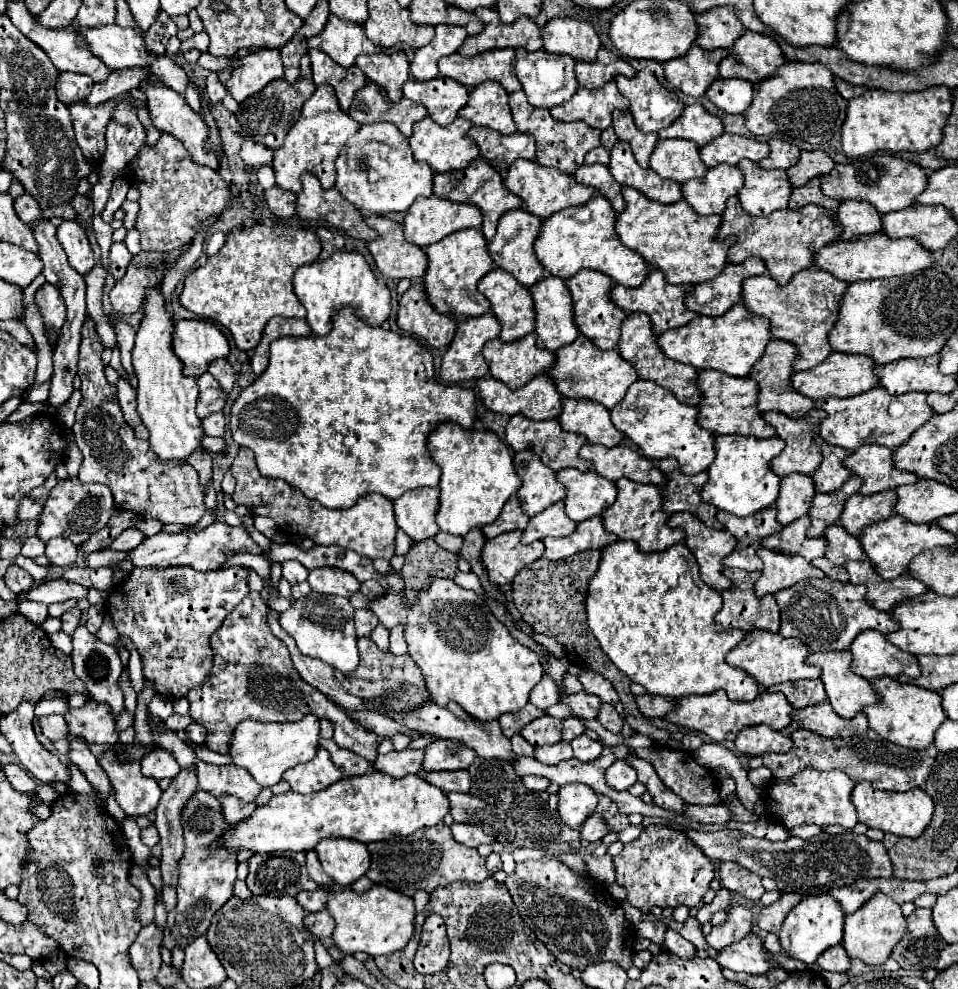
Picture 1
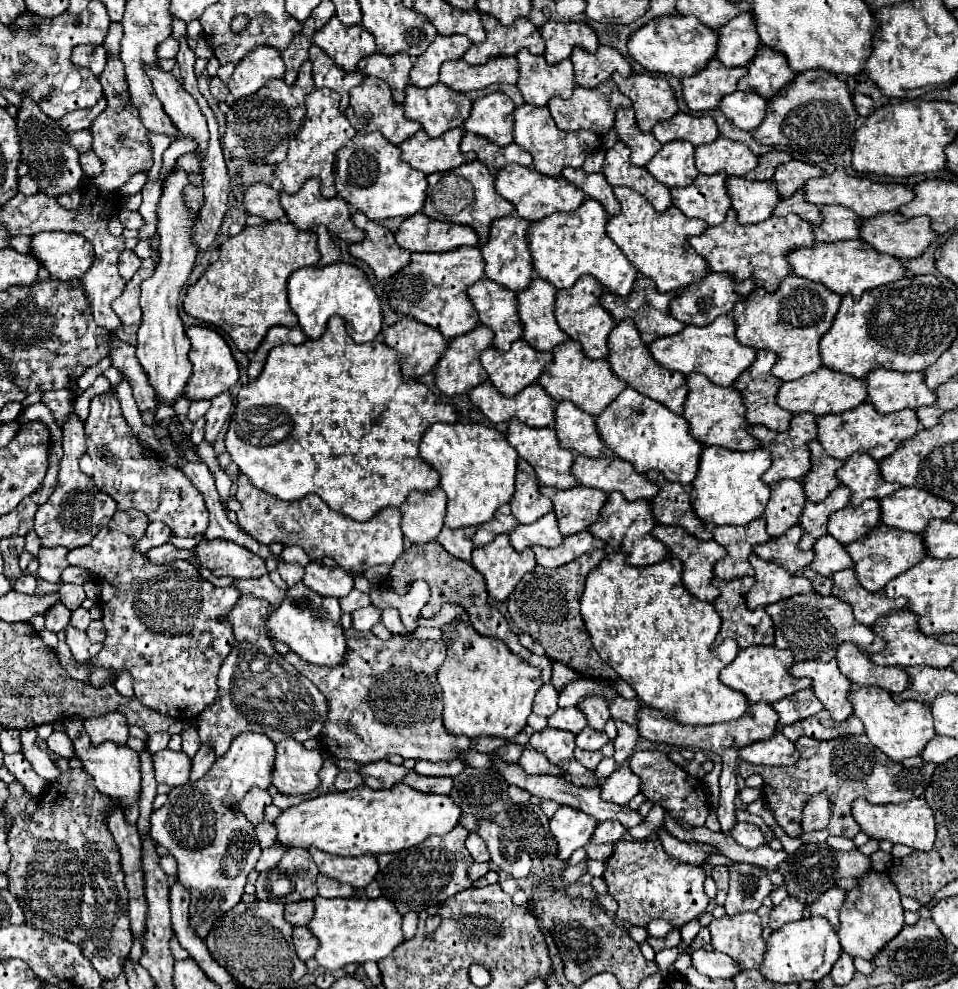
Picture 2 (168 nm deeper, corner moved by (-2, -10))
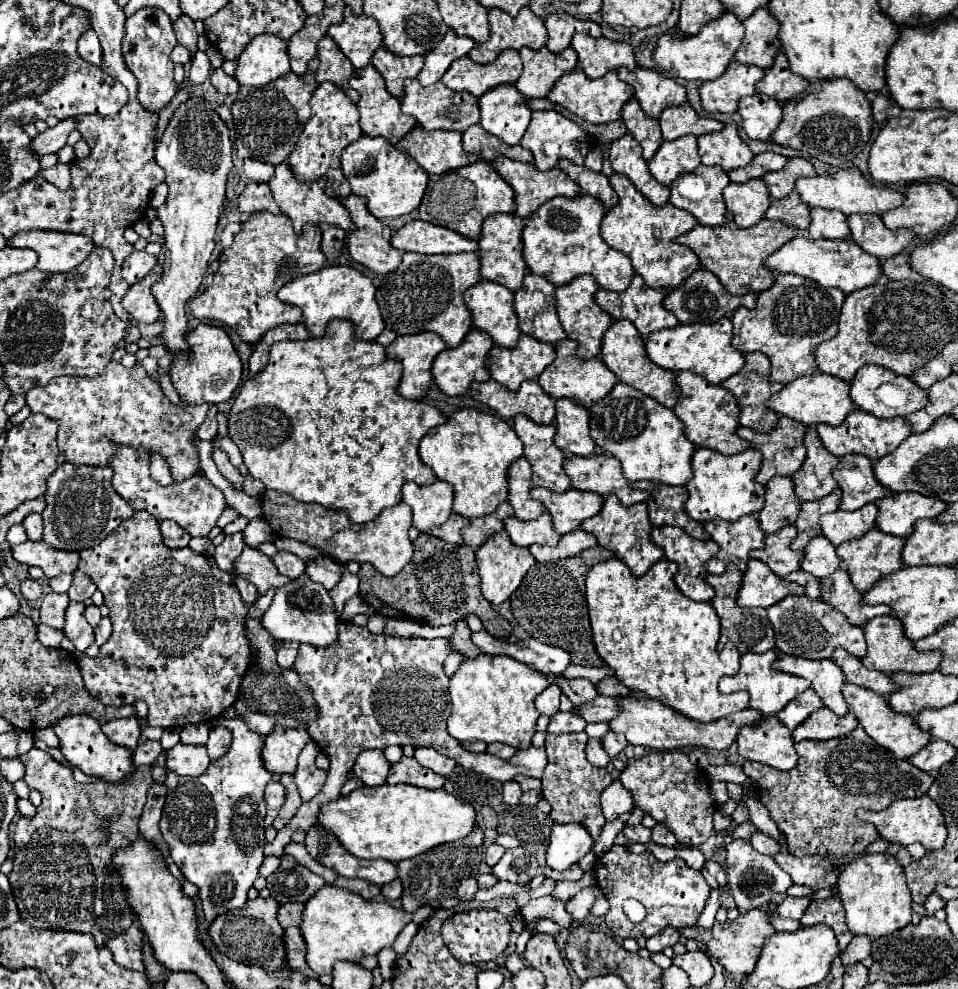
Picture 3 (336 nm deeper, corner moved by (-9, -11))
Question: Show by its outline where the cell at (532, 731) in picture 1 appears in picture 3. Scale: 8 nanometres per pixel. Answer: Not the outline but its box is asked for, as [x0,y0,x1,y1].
[541,734,611,840]

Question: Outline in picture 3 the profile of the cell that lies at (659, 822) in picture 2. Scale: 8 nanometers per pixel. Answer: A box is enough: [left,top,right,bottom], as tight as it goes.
[651,822,677,846]

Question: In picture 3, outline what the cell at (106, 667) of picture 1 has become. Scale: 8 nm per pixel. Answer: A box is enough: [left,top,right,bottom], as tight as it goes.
[63,602,95,652]

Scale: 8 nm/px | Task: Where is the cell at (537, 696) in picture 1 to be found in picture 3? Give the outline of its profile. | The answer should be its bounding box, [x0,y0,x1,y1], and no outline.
[535,684,561,716]

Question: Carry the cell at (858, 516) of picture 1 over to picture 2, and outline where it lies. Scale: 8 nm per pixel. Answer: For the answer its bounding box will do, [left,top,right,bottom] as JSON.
[828,499,880,545]

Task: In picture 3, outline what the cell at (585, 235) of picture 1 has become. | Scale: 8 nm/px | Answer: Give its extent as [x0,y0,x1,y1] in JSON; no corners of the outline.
[523,194,635,292]

